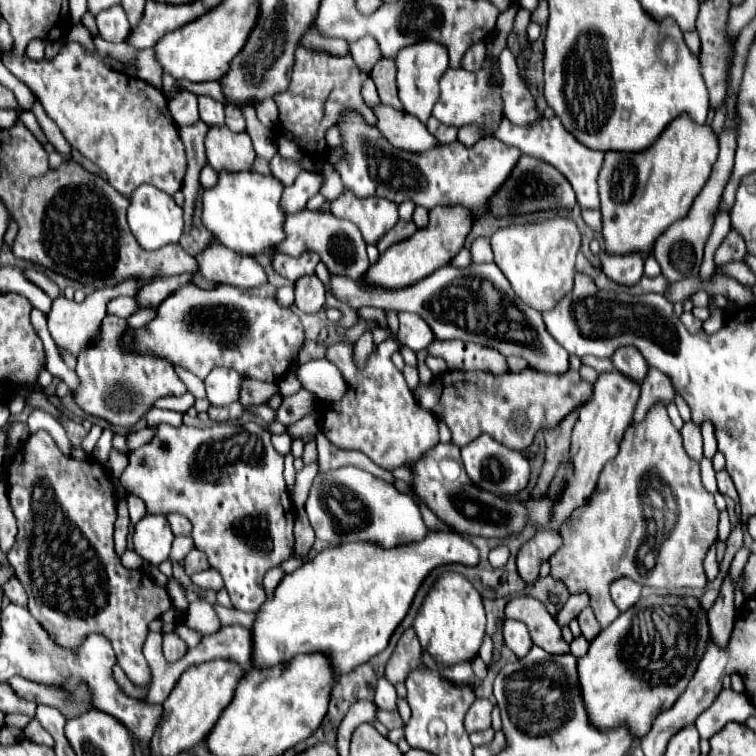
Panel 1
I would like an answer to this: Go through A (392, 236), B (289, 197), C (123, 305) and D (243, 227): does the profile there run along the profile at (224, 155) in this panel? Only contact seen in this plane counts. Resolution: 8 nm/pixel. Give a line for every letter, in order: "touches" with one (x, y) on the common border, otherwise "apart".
A: apart
B: apart
C: apart
D: touches (233, 170)

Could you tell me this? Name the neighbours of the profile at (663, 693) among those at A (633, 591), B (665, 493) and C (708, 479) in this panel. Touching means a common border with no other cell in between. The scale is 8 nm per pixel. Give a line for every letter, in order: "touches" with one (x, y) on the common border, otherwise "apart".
A: touches (632, 606)
B: touches (663, 591)
C: apart

